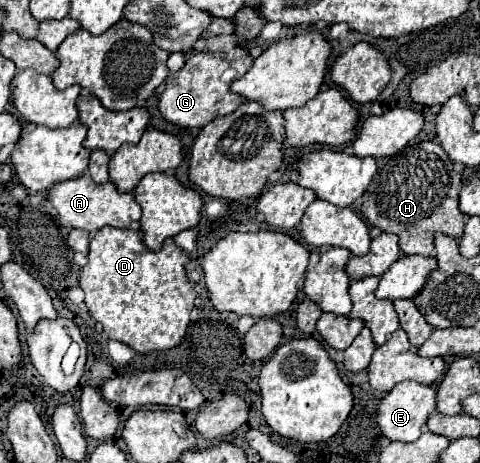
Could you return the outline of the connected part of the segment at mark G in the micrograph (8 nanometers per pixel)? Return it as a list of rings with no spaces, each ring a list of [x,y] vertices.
[[[236,47],[234,51],[224,53],[194,53],[186,59],[186,65],[174,73],[172,81],[166,83],[164,93],[160,95],[158,109],[168,123],[174,123],[182,129],[204,127],[208,121],[232,113],[244,99],[230,91],[230,83],[220,81],[220,75],[232,67],[238,73],[246,73],[252,65],[252,57],[242,49]]]

